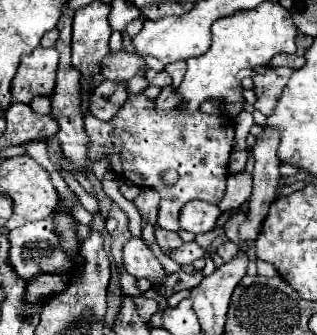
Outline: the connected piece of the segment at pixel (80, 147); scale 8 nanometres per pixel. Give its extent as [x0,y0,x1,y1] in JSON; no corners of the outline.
[52,18,88,168]

